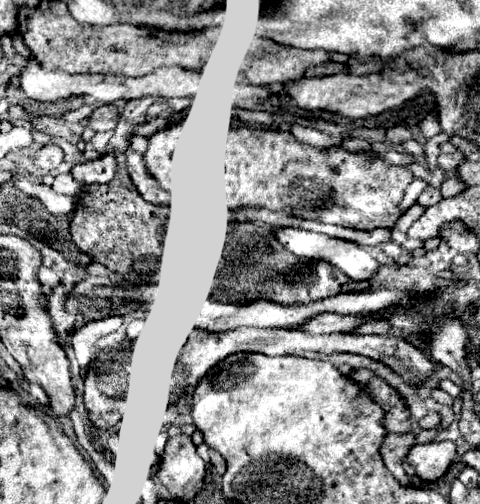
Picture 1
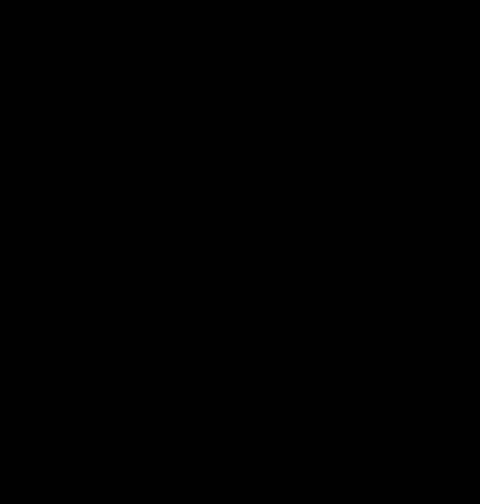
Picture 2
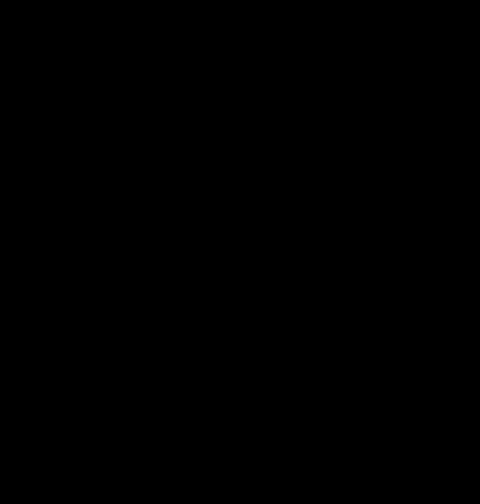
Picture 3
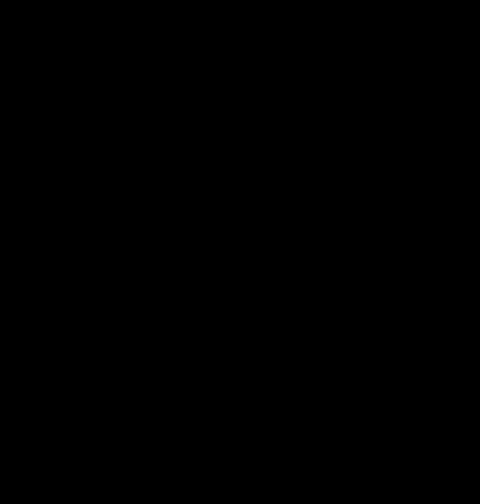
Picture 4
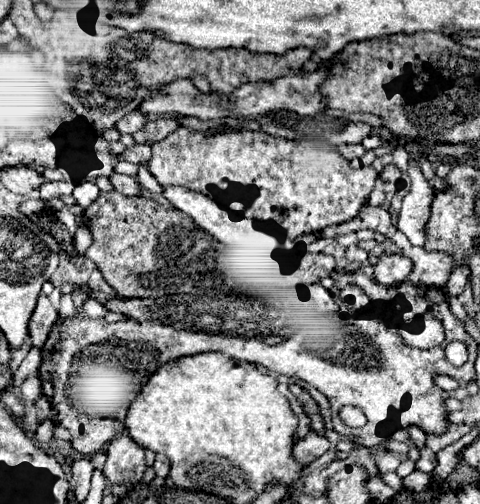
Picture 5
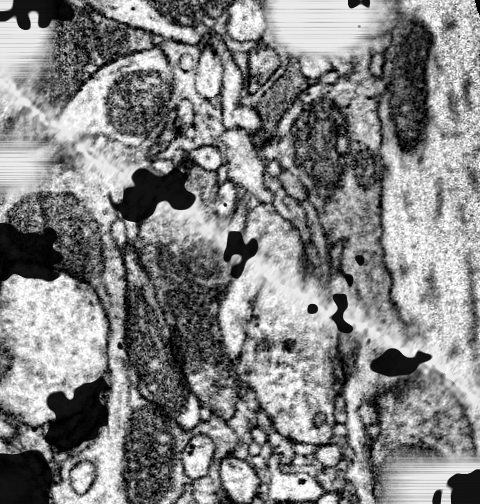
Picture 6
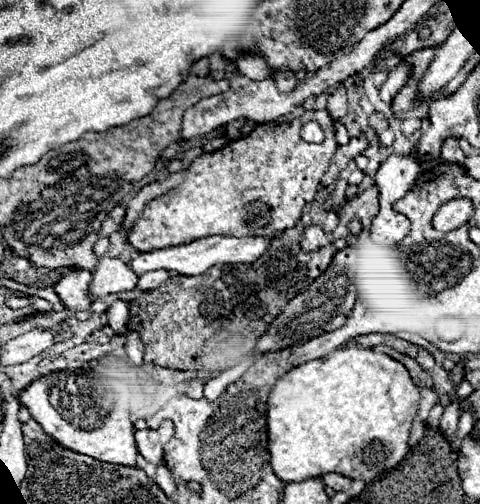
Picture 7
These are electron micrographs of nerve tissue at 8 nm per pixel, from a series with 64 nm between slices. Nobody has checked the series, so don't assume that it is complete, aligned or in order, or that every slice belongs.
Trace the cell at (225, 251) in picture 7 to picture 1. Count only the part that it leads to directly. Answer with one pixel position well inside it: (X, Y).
(355, 261)

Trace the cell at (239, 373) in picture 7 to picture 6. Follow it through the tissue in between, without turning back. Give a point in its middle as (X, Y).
(118, 231)

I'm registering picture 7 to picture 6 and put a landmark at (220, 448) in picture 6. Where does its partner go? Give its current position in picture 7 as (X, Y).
(373, 211)

